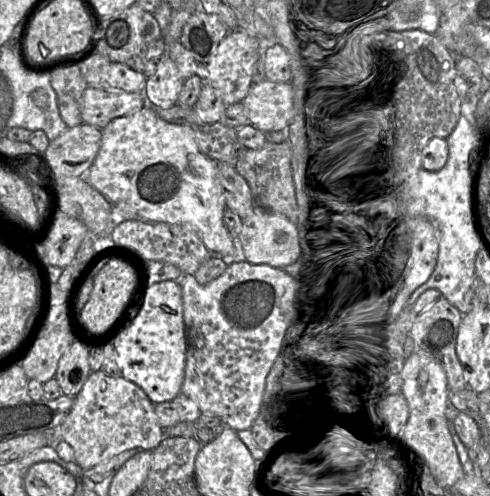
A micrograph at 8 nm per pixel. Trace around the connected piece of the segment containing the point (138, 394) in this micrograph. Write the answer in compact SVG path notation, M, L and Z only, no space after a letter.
M92 371L75 396L70 413L60 425L60 436L73 448L75 462L87 470L126 450L153 451L165 438L165 429L158 422L154 403L138 385L123 377L111 377L102 371Z

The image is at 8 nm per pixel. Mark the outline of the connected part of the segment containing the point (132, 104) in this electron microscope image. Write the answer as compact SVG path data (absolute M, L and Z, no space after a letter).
M88 86L83 93L81 119L83 123L103 129L113 119L146 105L142 93L107 91Z

